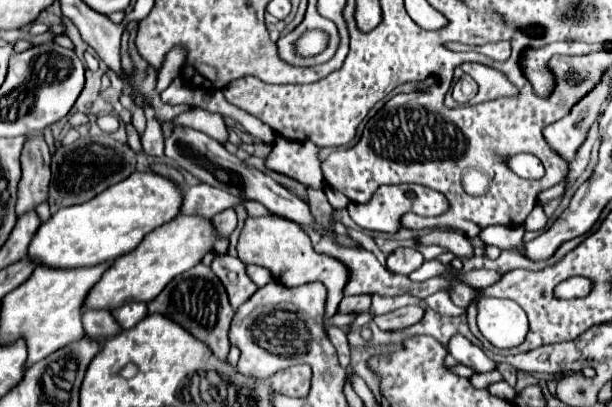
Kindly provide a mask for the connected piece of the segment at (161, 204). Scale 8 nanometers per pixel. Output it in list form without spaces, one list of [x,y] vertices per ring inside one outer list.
[[[135,171],[123,183],[105,189],[97,199],[63,207],[47,223],[41,223],[29,245],[27,259],[43,267],[91,267],[109,263],[133,251],[149,231],[177,217],[181,201],[181,191],[169,179],[157,173]]]

